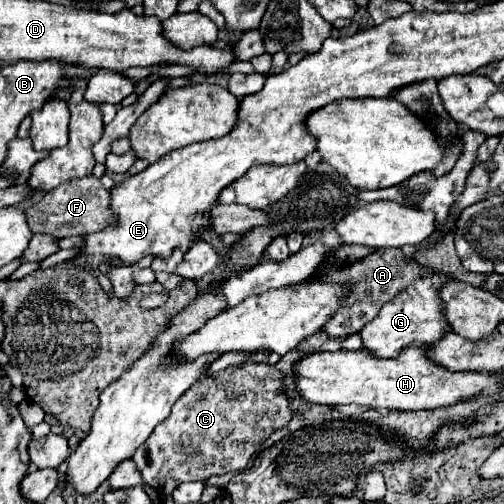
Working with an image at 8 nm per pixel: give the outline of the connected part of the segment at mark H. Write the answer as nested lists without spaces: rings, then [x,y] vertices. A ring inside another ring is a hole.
[[[408,346],[392,360],[376,360],[374,356],[368,356],[366,350],[314,352],[298,360],[292,368],[296,392],[304,400],[324,406],[358,404],[376,410],[432,410],[474,398],[478,394],[492,396],[502,388],[494,374],[450,372],[426,360],[424,352],[426,346]]]

